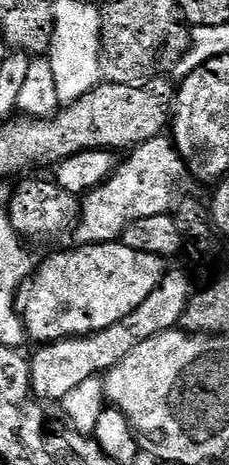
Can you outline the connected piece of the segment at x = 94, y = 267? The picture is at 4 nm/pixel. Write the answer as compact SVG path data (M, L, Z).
M122 241L113 243L89 243L76 246L76 251L55 251L43 264L38 264L30 280L31 292L27 295L27 304L22 304L23 326L28 336L36 339L36 344L55 343L60 339L73 339L81 335L93 334L103 330L114 322L119 322L132 313L149 297L153 289L162 281L165 274L164 260L153 253L141 253L129 249Z

